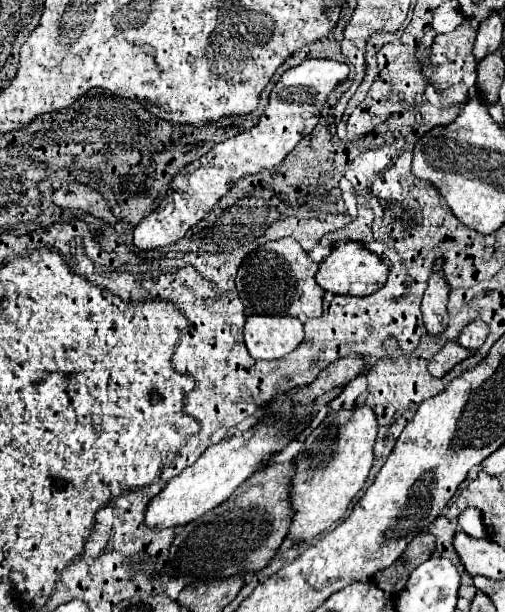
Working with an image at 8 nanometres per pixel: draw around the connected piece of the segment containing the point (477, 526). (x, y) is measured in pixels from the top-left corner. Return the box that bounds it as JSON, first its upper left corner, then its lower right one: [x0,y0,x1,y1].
[459,508,485,538]

